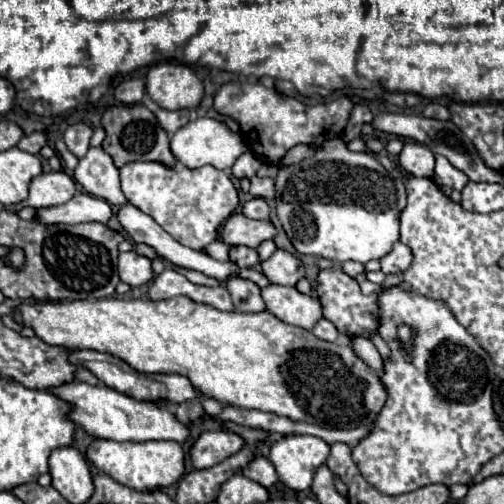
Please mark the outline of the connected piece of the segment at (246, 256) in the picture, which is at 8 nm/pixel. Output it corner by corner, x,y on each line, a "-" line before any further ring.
231,247
229,259
233,263
239,263
239,267
255,267
259,263
259,255
251,247

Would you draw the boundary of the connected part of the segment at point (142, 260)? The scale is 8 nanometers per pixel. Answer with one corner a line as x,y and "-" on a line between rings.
135,251
119,255
117,271
119,271
121,281
131,285
131,287
145,285
145,283
149,283
153,279
151,261
147,257
143,257
143,255
137,255

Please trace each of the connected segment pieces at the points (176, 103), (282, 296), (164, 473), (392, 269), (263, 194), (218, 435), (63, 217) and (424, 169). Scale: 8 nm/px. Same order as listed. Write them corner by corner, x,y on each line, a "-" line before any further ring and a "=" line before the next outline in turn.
159,63
147,71
147,95
163,109
195,109
203,99
203,83
183,63
=
271,283
269,287
261,289
261,295
269,313
305,331
311,331
323,317
319,299
315,299
313,295
303,295
295,287
279,287
=
95,439
87,449
87,457
99,471
135,491
169,487
177,483
185,471
185,453
177,441
119,443
109,439
=
397,241
395,245
393,245
393,249
381,259
381,271
383,273
397,273
397,275
401,275
403,271
407,271
407,267
411,265
411,259
413,259
413,255
411,255
411,249
407,247
407,245
403,245
401,241
=
253,177
251,179
251,189
249,193
253,197
261,197
261,199
273,199
275,197
275,183
269,177
=
205,431
191,449
195,469
207,469
235,455
245,447
245,439
231,431
=
77,193
71,203
63,203
63,207
47,207
47,211
37,211
37,219
41,223
65,223
65,225
79,225
79,223
109,223
113,217
113,209
105,199
99,199
89,193
=
411,141
403,145
403,151
399,153
399,165
415,177
431,177
435,167
435,157
425,145

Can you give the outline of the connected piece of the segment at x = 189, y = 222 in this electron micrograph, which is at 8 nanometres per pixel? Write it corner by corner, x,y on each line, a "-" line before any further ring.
127,163
119,171
121,171
121,187
129,203
139,207
143,213
151,215
173,239
197,251
203,251
207,243
217,239
219,227
239,205
239,195
229,175
225,171
215,171
215,167
187,169
185,209
183,209
183,191
175,187
175,171
167,167
163,171
159,163

